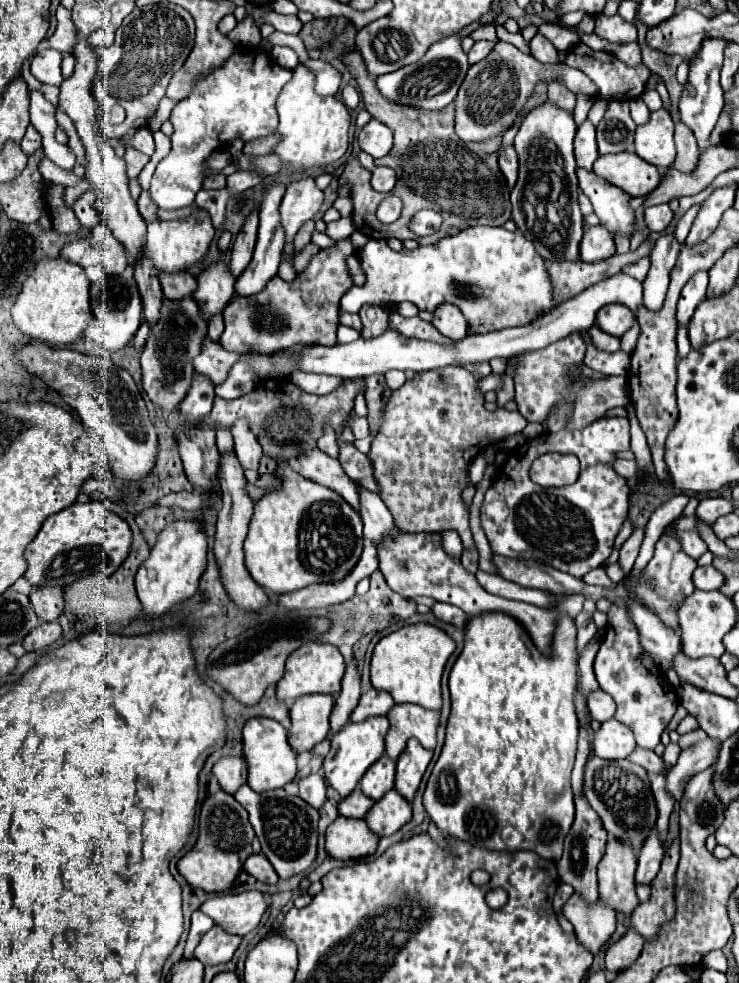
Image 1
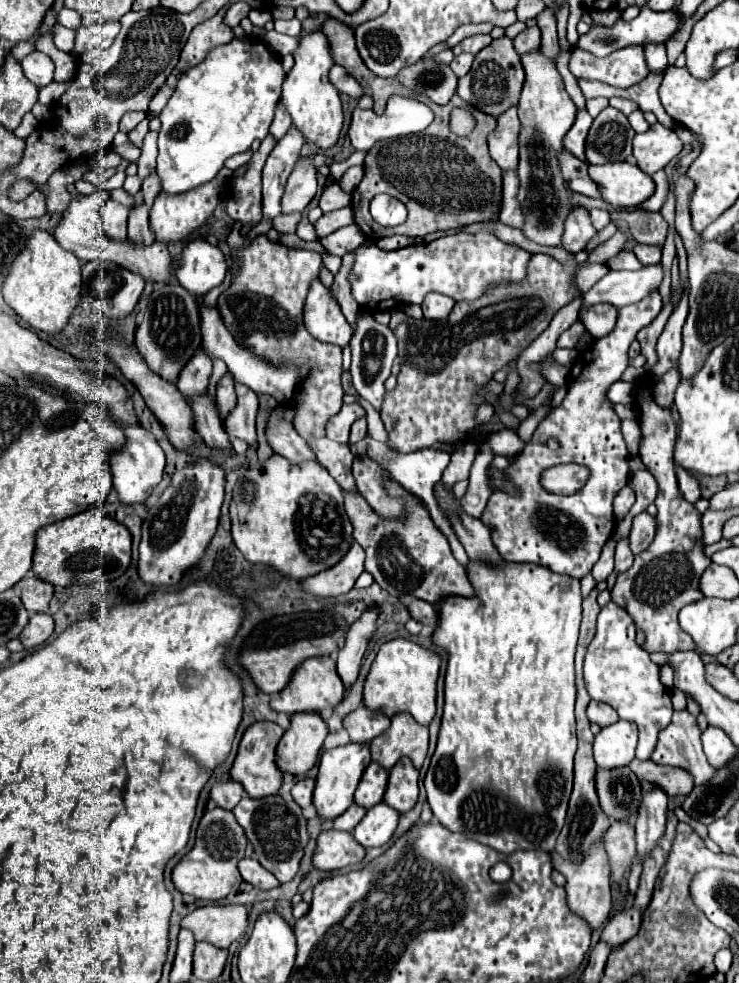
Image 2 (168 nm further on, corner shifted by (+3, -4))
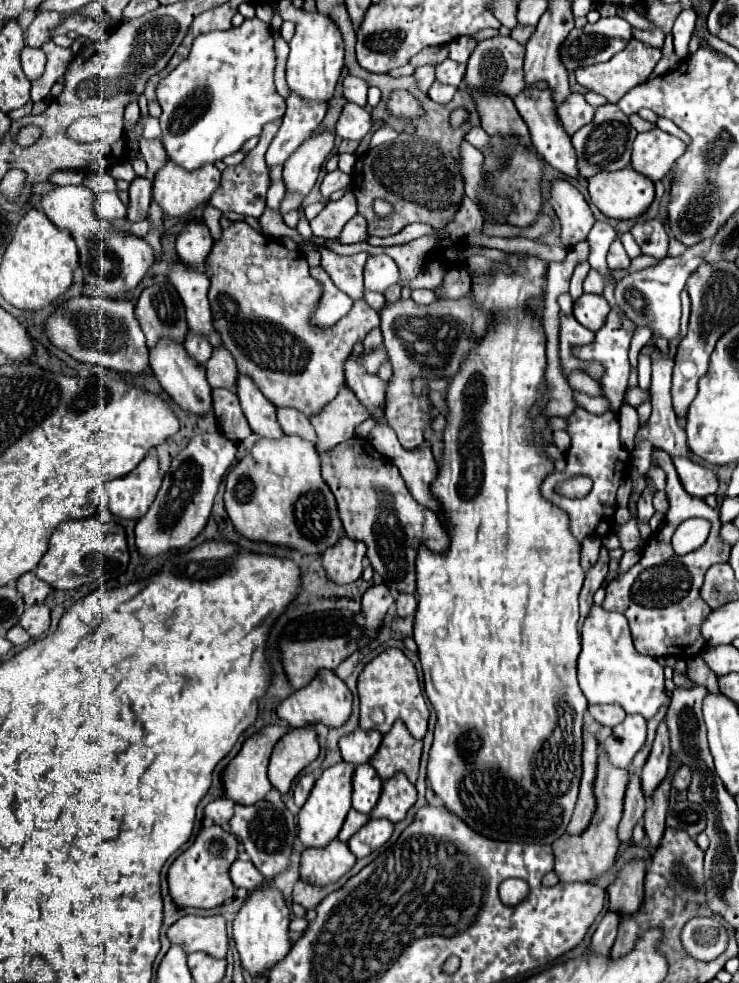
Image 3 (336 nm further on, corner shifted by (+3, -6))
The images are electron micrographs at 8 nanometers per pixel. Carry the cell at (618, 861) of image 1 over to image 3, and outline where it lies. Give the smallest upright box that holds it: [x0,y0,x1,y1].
[619,773,647,841]

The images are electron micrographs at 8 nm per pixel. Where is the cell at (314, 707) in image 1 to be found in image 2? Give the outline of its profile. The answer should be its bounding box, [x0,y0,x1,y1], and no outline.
[277,713,329,775]

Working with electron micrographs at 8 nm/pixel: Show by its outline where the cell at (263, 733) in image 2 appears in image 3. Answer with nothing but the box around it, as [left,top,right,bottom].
[223,725,285,805]

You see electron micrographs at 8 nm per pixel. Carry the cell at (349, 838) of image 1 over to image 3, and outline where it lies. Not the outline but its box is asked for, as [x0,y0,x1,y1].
[299,839,357,885]

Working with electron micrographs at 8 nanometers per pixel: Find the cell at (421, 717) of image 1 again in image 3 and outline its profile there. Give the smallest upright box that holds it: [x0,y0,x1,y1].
[369,721,423,783]

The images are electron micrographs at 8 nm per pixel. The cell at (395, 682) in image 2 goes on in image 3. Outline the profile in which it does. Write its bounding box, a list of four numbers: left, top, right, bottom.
[359,647,429,739]

